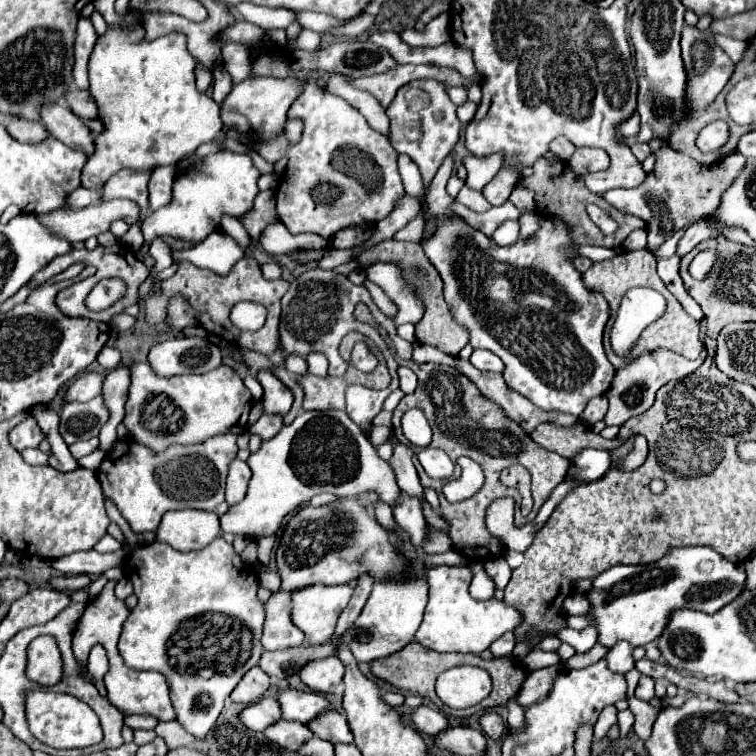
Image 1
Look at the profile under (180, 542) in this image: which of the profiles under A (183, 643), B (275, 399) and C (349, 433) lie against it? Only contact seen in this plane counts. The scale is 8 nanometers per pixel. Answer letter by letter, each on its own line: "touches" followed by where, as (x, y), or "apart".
A: touches (188, 550)
B: apart
C: touches (219, 524)

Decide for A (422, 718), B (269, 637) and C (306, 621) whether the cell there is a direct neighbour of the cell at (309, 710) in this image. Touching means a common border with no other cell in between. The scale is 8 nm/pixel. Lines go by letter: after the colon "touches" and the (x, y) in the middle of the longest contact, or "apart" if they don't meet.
A: apart
B: apart
C: apart

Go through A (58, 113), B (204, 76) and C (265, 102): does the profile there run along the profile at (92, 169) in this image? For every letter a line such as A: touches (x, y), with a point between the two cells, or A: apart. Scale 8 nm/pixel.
A: touches (94, 146)
B: touches (195, 81)
C: touches (222, 121)

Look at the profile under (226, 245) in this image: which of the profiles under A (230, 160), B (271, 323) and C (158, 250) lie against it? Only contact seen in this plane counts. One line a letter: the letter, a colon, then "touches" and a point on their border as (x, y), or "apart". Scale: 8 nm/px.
A: touches (207, 236)
B: touches (210, 268)
C: touches (171, 256)

